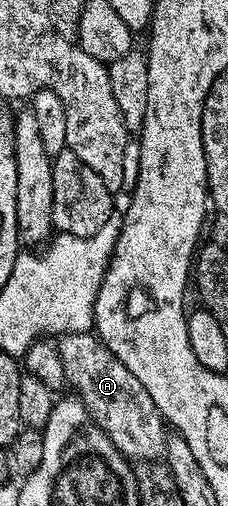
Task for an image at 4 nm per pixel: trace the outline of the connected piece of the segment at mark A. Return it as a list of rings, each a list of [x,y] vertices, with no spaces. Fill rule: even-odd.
[[[67,332],[56,340],[60,360],[63,362],[65,383],[72,389],[73,395],[86,407],[86,415],[98,425],[98,429],[108,438],[112,438],[112,446],[120,450],[120,454],[131,462],[158,462],[166,455],[167,427],[164,425],[163,413],[158,412],[156,402],[152,402],[150,392],[140,386],[140,378],[124,366],[101,344],[97,335],[90,332]]]

